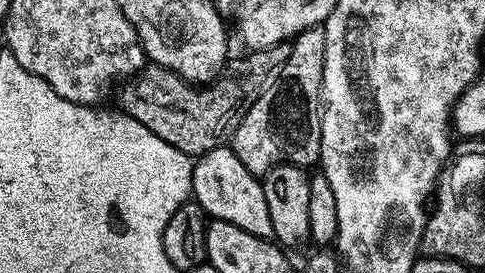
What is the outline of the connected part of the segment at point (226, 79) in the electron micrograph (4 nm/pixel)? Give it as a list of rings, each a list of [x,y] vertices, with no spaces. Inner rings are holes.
[[[291,42],[275,43],[270,48],[249,50],[246,55],[229,58],[222,74],[203,85],[190,83],[170,69],[145,65],[131,81],[119,84],[116,99],[119,110],[134,117],[150,133],[162,137],[174,149],[189,157],[199,157],[225,146],[242,125],[242,117],[272,82],[277,71],[290,57]]]

